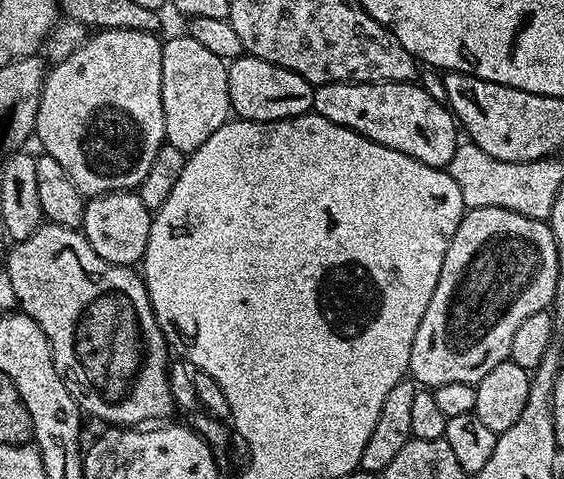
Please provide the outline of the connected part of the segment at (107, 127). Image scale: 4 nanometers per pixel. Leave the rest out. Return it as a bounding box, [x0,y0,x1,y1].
[34,30,166,198]

